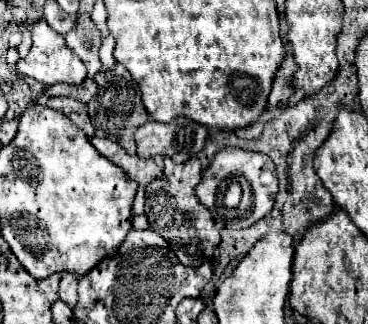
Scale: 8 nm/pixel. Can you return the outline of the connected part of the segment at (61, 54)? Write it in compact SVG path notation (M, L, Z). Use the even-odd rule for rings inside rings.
M38 20L32 24L32 48L30 54L22 60L18 60L16 68L20 70L20 74L30 76L46 86L64 82L64 84L74 84L78 86L80 82L86 80L86 70L84 64L80 62L80 58L76 58L76 54L72 54L72 50L68 50L64 36L60 36L58 32L54 32L44 20Z

